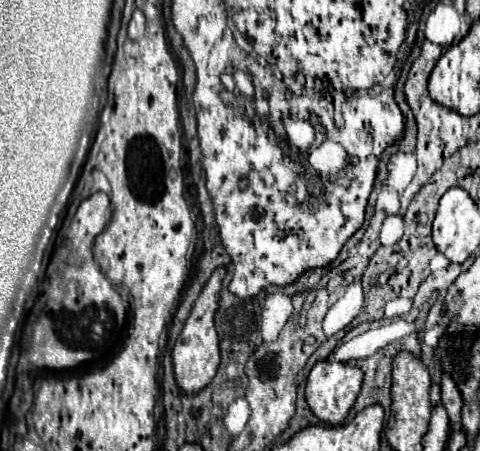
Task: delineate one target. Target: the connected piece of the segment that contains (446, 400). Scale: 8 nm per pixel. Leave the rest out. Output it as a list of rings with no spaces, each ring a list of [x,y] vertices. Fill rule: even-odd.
[[[442,373],[442,383],[440,383],[440,389],[442,389],[442,401],[440,405],[446,409],[448,413],[448,419],[450,419],[450,429],[452,431],[460,431],[460,409],[462,409],[462,395],[456,387],[456,381],[450,379],[446,373]]]

